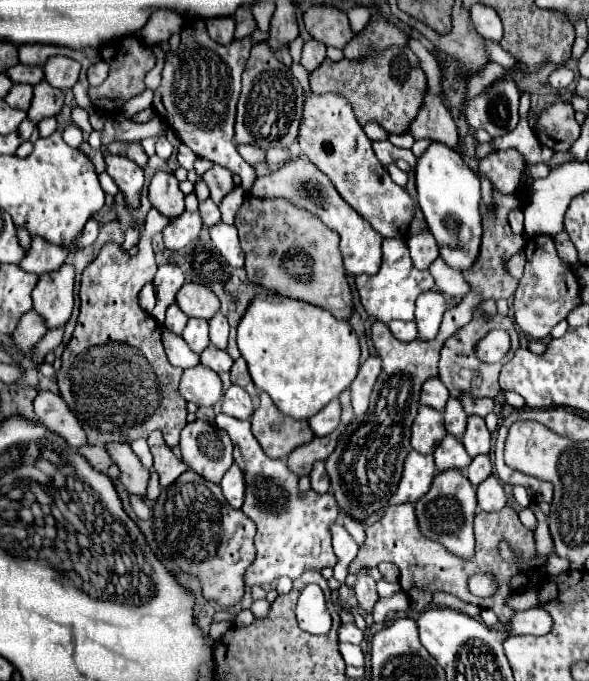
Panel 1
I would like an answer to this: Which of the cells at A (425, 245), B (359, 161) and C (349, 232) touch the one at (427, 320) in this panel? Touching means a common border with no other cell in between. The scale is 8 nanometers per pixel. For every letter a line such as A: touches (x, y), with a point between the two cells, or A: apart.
A: apart
B: apart
C: apart

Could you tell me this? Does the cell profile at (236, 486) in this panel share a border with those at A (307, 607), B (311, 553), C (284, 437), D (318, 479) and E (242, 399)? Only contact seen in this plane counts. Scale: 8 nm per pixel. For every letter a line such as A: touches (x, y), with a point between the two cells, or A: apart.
A: apart
B: touches (244, 482)
C: apart
D: apart
E: apart

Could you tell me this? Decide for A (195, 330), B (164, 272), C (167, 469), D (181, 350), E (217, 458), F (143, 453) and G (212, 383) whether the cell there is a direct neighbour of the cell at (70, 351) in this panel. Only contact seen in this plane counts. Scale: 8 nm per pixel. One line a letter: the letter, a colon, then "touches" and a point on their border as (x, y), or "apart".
A: apart
B: touches (156, 320)
C: touches (162, 436)
D: touches (165, 352)
E: touches (180, 433)
F: touches (137, 438)
G: touches (178, 387)

